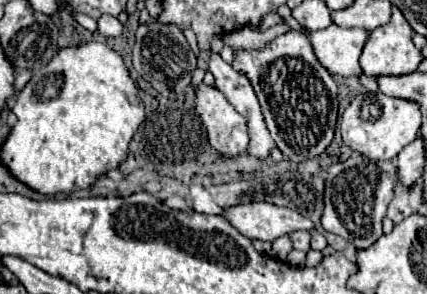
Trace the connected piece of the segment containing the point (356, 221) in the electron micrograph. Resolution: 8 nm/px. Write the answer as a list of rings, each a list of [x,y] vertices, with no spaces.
[[[357,152],[345,162],[333,164],[325,180],[325,210],[321,224],[327,232],[337,234],[351,242],[357,250],[365,250],[379,236],[383,236],[381,222],[387,214],[387,206],[393,198],[393,186],[397,184],[397,168],[391,160],[369,160]]]

